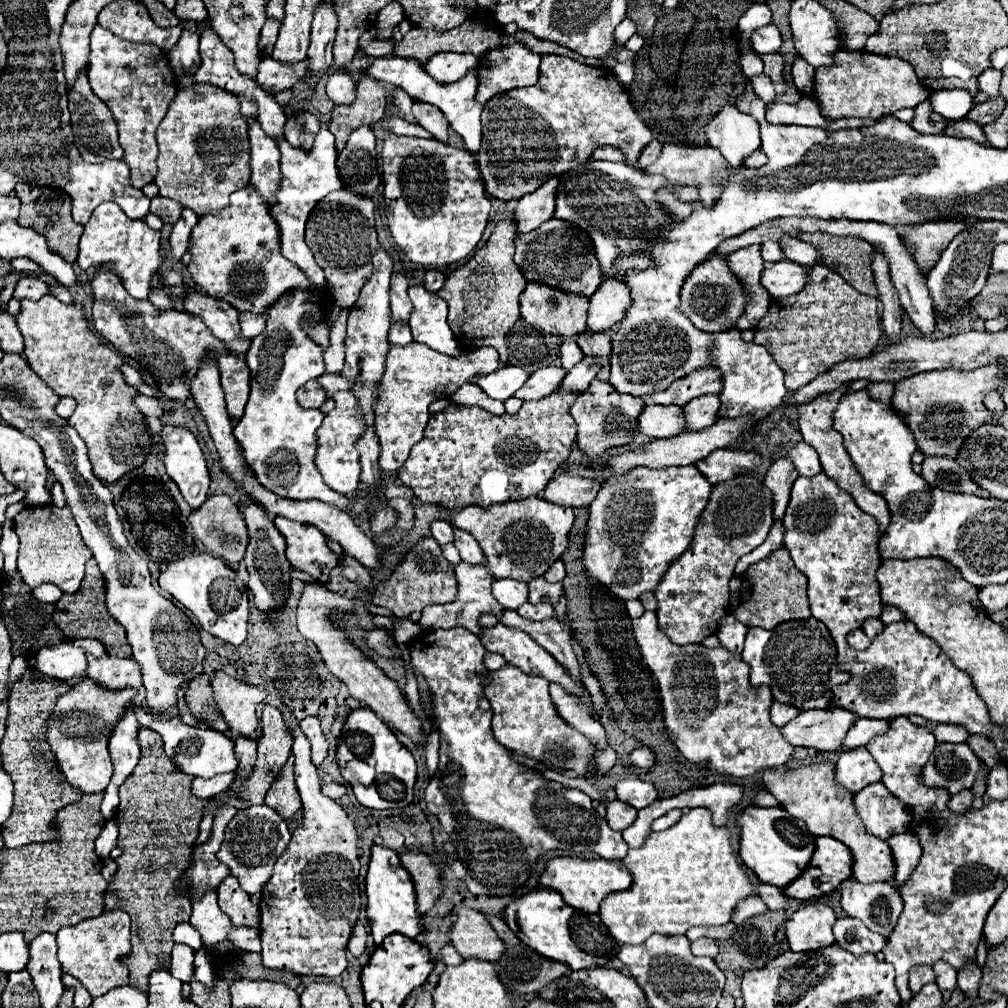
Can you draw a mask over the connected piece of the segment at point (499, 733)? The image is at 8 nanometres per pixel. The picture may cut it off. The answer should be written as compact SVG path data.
M510 664L502 666L500 670L492 672L492 684L486 686L486 698L492 704L492 732L496 740L528 758L534 758L550 768L564 768L564 770L574 770L578 776L584 776L588 770L588 760L594 754L594 748L590 748L590 742L576 730L568 728L568 724L556 714L556 708L550 700L548 694L548 680L542 680L540 676L528 676L520 668L512 668Z

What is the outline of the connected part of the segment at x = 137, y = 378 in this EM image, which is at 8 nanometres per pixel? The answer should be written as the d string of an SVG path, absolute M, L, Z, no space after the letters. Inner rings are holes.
M122 364L122 366L120 366L120 372L122 372L122 376L124 376L124 380L126 380L128 386L136 388L138 392L142 392L142 394L146 394L146 396L158 396L158 390L156 390L154 386L144 384L140 372L134 370L130 364Z

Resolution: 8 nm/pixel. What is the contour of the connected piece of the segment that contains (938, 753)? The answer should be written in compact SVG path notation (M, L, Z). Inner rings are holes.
M938 744L924 768L924 784L948 788L950 794L972 788L980 768L978 756L964 744Z

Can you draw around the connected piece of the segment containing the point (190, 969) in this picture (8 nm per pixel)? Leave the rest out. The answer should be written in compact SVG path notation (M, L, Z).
M174 944L170 958L172 958L170 974L182 982L190 982L194 974L194 950L184 944Z

